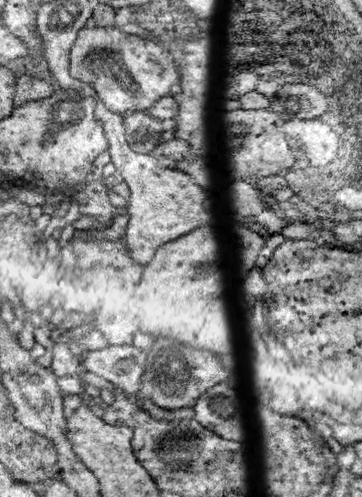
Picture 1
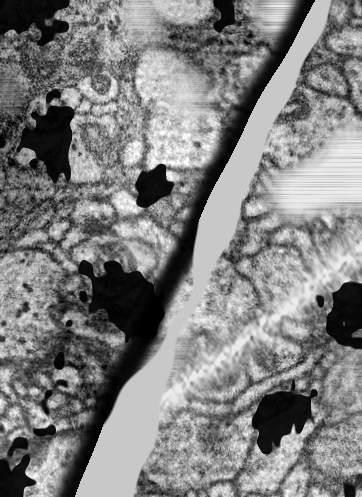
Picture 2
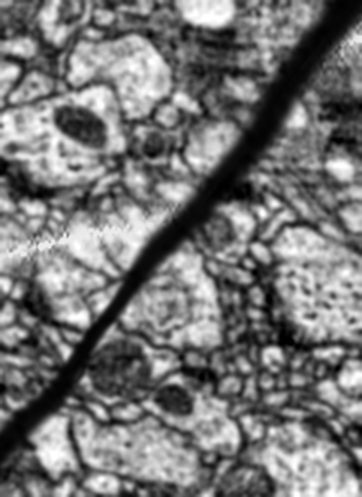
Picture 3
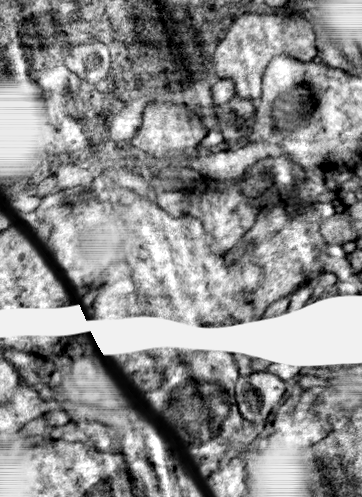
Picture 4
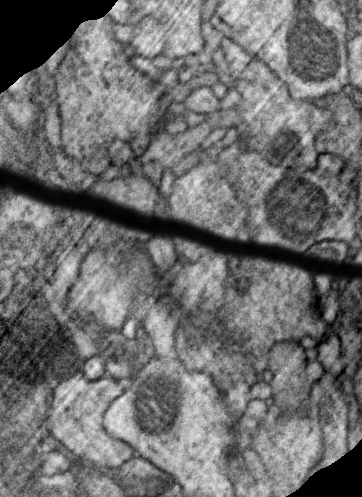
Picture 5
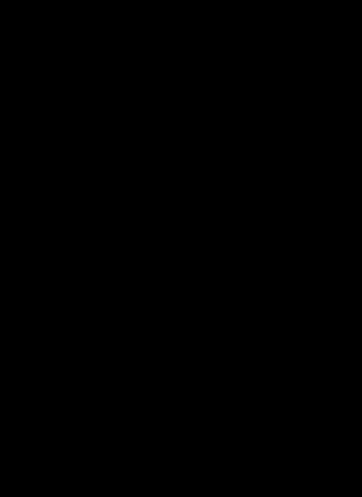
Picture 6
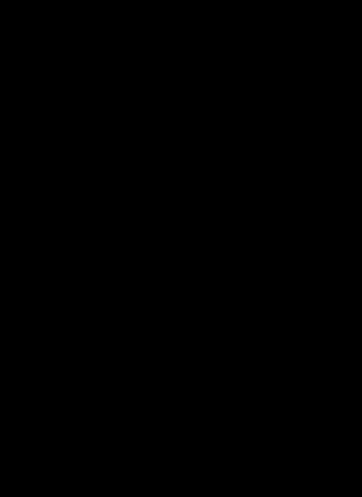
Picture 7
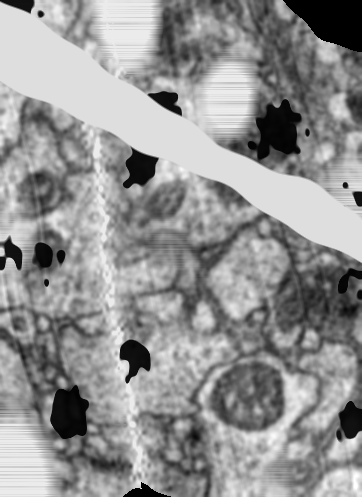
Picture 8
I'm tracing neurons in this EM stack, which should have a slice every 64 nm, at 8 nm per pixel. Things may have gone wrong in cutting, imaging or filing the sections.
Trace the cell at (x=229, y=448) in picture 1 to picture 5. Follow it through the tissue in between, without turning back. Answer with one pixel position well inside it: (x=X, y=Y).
(x=352, y=139)

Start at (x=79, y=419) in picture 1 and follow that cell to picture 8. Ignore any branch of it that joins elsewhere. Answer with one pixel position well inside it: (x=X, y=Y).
(x=7, y=382)

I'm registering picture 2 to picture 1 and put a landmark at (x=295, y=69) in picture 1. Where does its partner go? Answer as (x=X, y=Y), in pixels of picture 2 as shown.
(x=55, y=77)

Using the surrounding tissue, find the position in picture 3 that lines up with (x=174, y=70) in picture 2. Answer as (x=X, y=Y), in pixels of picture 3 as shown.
(x=220, y=77)

